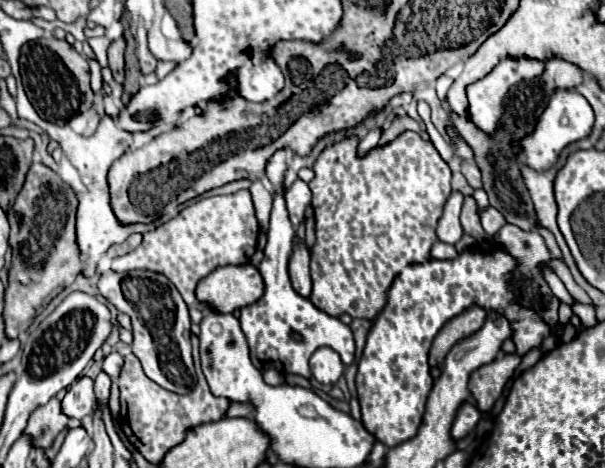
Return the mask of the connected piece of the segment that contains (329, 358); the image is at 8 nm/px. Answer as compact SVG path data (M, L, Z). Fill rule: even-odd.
M322 346L318 348L312 358L310 358L310 370L312 370L312 376L322 382L322 384L334 384L342 374L344 374L344 364L340 360L340 356L328 348L328 346Z

